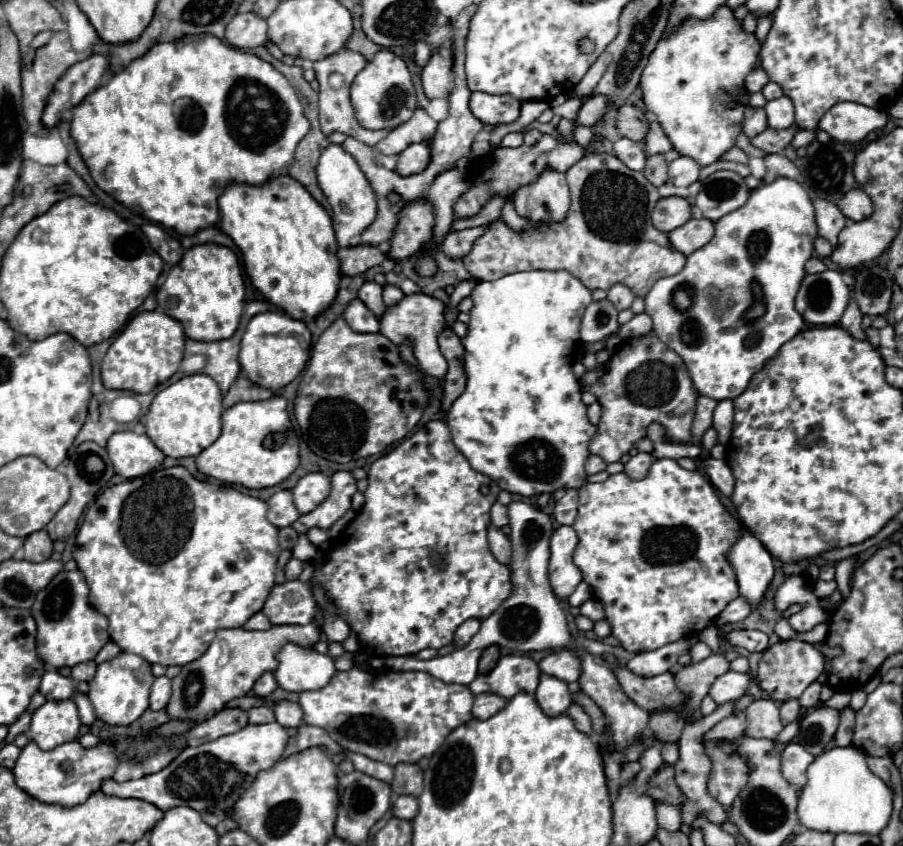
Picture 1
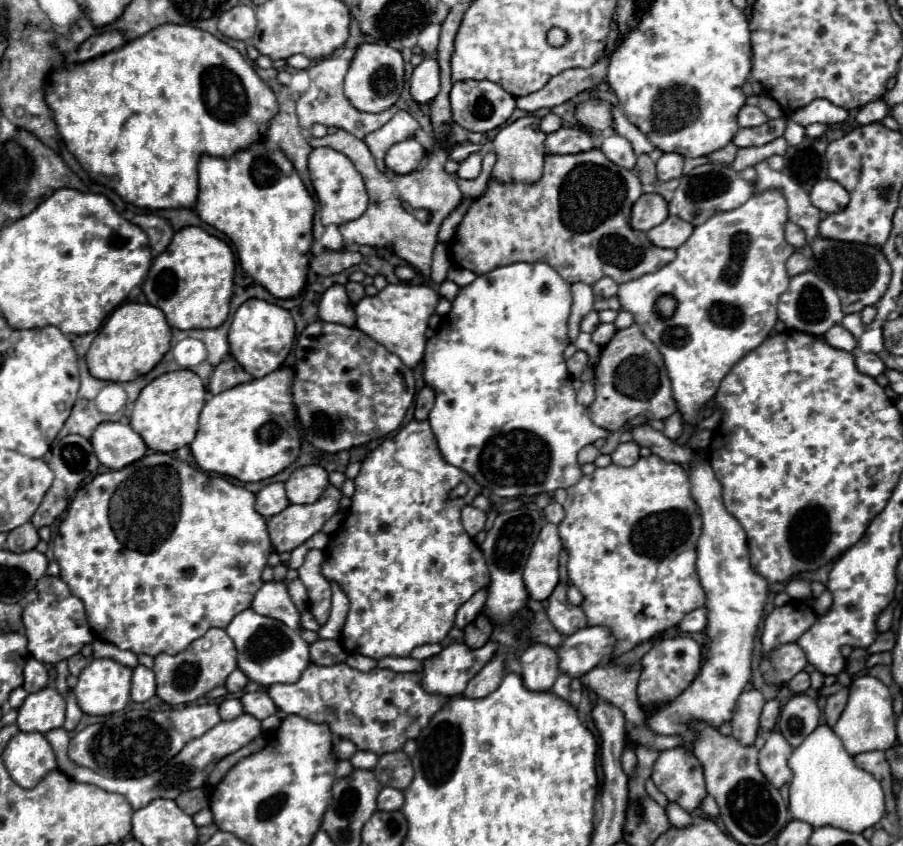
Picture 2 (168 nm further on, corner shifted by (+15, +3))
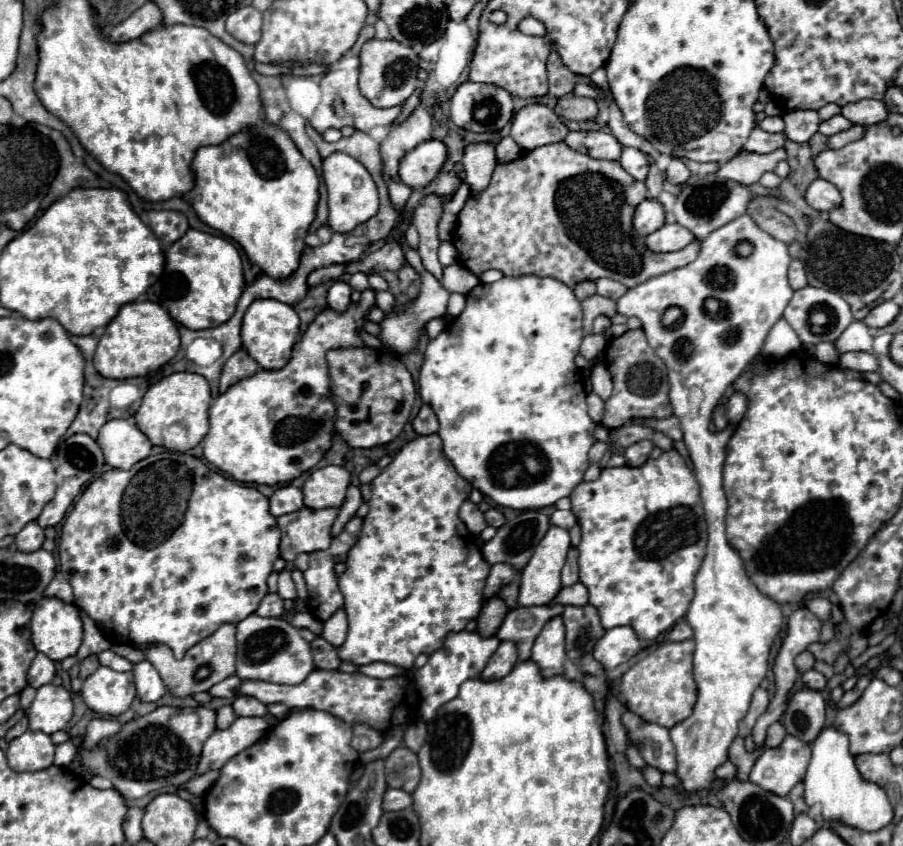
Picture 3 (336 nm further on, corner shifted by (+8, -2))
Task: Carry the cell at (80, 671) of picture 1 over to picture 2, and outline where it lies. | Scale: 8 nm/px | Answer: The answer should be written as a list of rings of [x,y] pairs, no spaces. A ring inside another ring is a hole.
[[[74,654],[74,656],[68,660],[70,674],[72,674],[72,676],[78,676],[88,664],[90,664],[90,658],[86,658],[86,656],[82,656],[82,654]]]

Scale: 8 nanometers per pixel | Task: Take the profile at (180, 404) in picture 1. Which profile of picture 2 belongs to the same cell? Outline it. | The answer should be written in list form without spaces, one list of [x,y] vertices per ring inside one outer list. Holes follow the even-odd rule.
[[[192,370],[166,372],[154,378],[136,398],[130,426],[142,436],[146,446],[154,452],[174,452],[182,446],[188,446],[198,432],[198,416],[206,402],[206,390],[198,374]]]

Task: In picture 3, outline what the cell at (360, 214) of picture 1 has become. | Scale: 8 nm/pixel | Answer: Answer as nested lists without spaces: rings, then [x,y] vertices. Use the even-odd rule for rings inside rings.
[[[333,153],[323,159],[323,179],[329,193],[329,227],[337,233],[349,233],[369,221],[379,211],[377,187],[369,171],[347,153]]]

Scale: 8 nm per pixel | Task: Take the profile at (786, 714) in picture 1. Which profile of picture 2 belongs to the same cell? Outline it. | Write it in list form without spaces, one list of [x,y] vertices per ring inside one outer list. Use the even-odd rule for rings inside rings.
[[[770,700],[770,702],[764,704],[762,716],[760,716],[760,730],[762,730],[764,734],[768,734],[768,732],[776,726],[778,714],[780,714],[780,704],[778,704],[776,700]]]

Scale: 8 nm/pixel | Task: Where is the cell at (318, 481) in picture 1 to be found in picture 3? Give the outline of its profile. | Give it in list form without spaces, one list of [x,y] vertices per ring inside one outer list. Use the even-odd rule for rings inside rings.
[[[327,465],[315,469],[309,479],[305,481],[303,489],[303,503],[309,509],[325,509],[325,507],[339,507],[345,501],[345,491],[351,483],[347,469],[337,465]]]

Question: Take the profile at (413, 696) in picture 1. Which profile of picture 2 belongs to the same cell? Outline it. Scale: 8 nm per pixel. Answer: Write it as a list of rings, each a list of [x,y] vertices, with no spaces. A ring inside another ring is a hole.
[[[310,664],[298,682],[272,684],[266,692],[282,712],[298,714],[312,722],[328,722],[332,734],[352,740],[358,750],[386,754],[400,750],[406,740],[416,738],[448,700],[446,696],[426,694],[420,678],[418,672],[398,674],[382,668],[360,672],[348,664]]]

